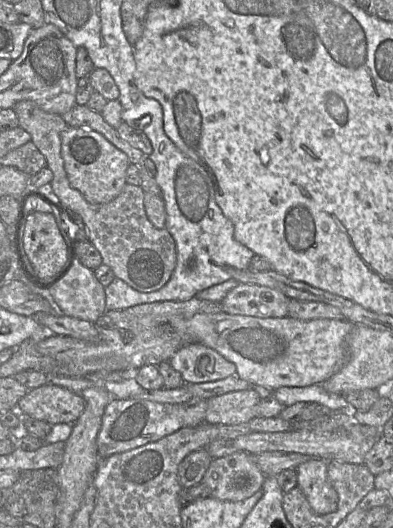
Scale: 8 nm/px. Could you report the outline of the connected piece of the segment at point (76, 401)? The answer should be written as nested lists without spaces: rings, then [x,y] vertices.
[[[45,384],[20,399],[16,411],[50,425],[74,424],[85,408],[82,395],[64,387]]]

